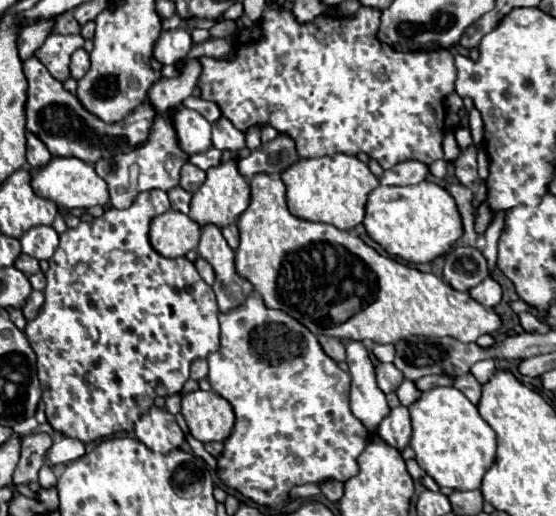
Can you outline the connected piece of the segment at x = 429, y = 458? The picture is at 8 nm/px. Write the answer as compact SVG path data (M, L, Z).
M441 386L421 394L417 402L409 406L411 424L415 422L415 434L411 434L411 448L419 466L439 484L453 490L477 490L487 468L495 460L497 436L495 430L481 418L475 404L453 388Z

